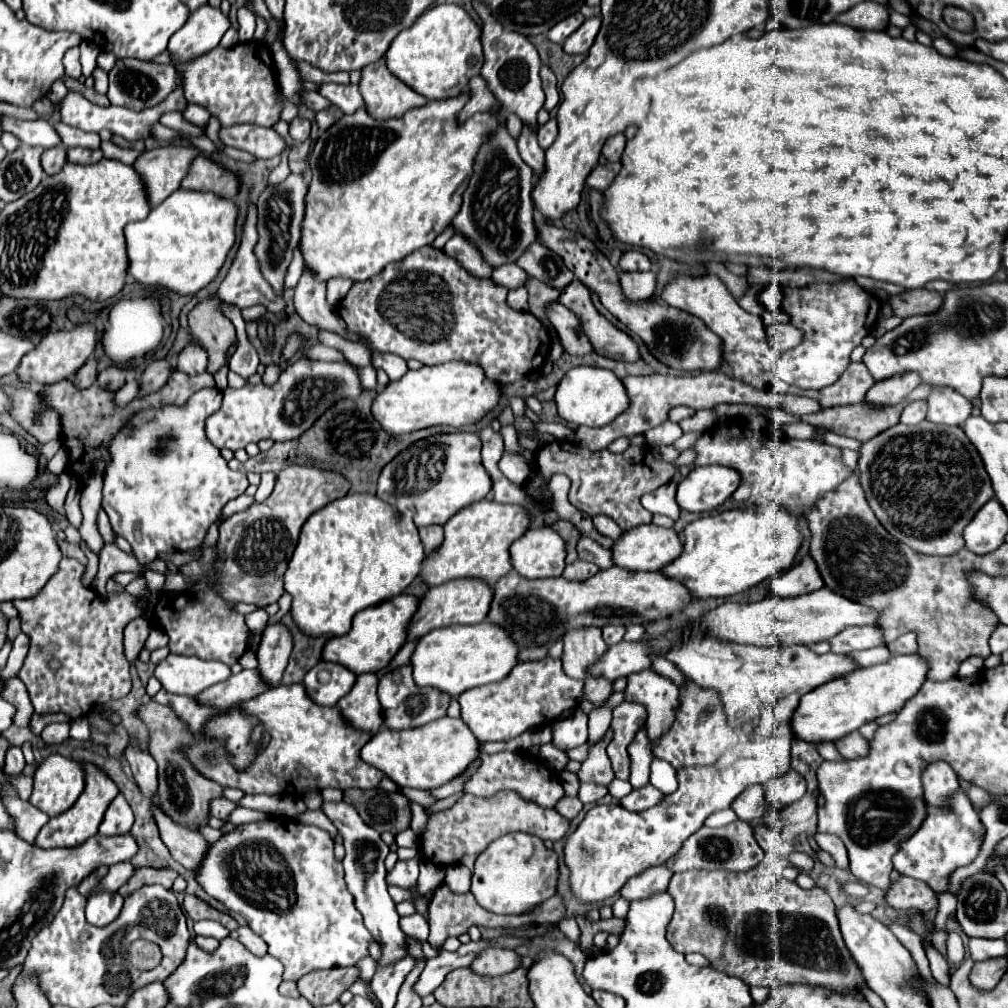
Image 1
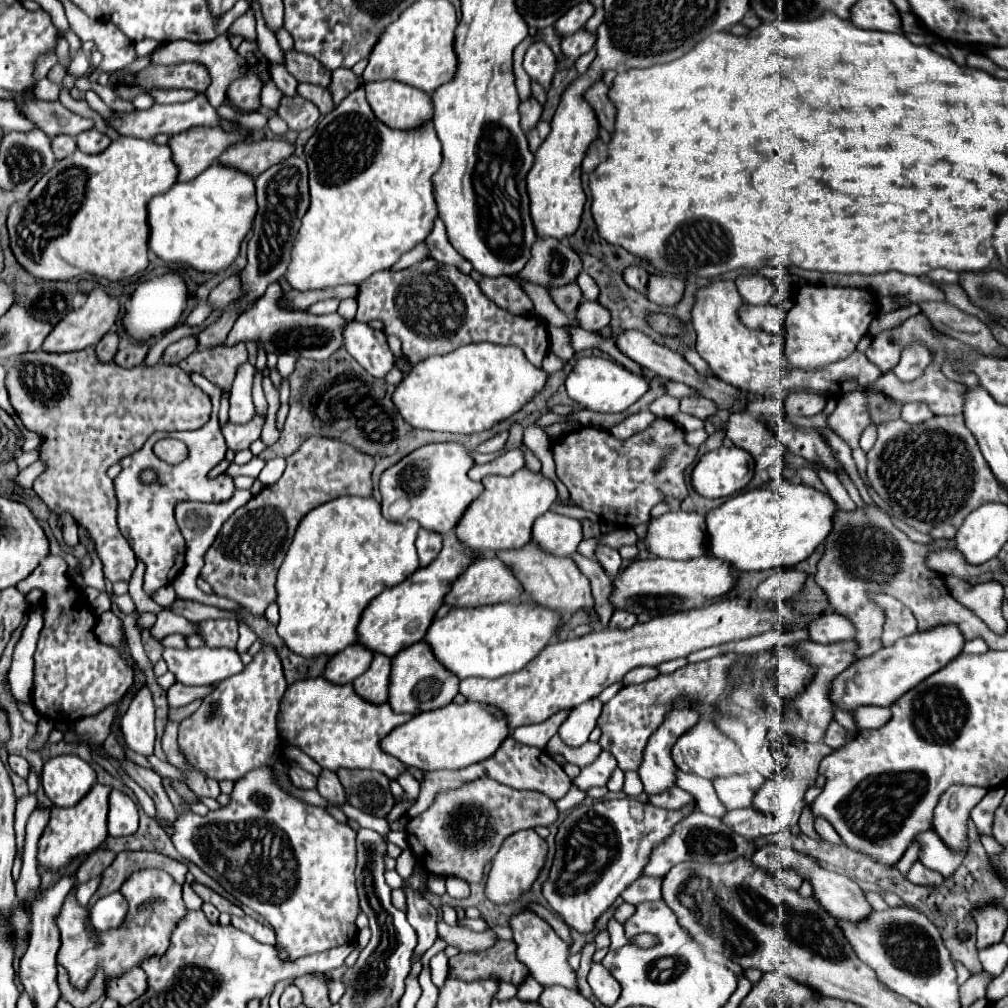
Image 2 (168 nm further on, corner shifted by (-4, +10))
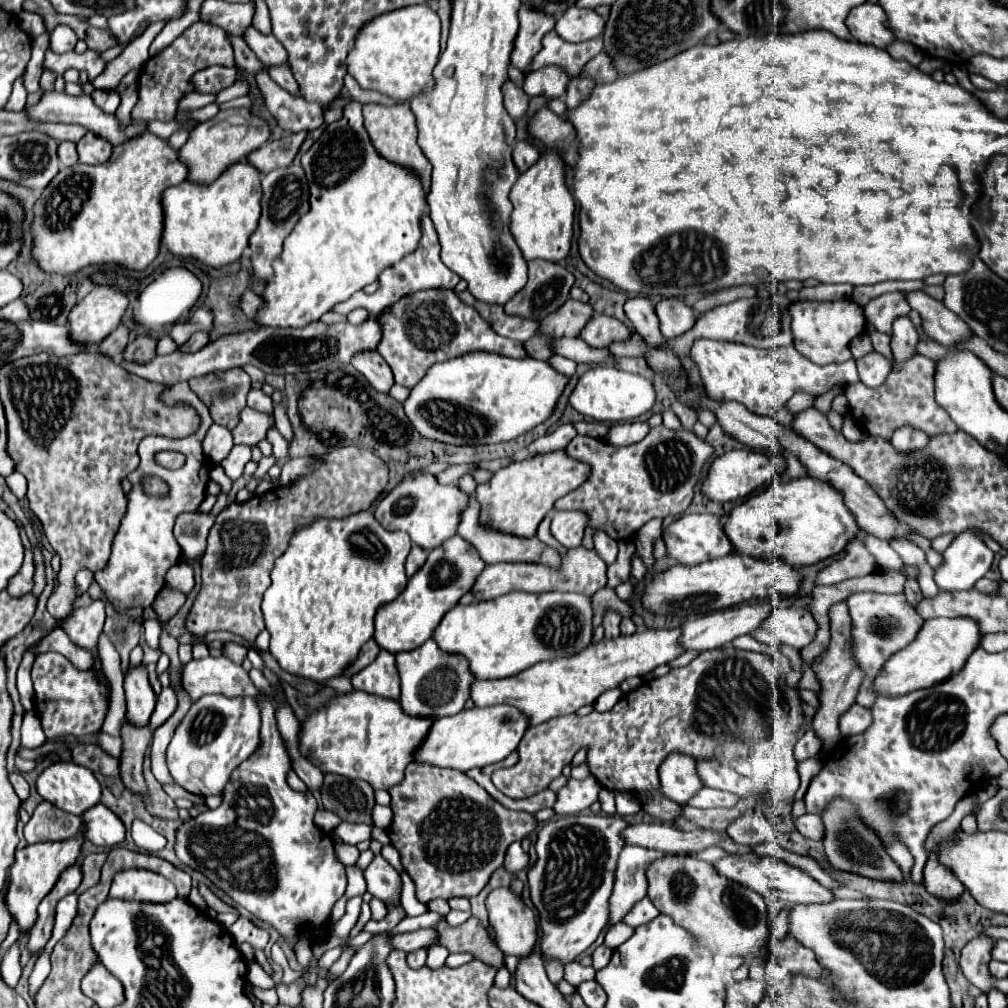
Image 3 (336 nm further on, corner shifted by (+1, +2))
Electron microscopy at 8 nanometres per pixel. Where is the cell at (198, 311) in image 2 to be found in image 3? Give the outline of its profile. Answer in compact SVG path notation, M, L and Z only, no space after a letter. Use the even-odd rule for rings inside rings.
M169 335L163 336L157 341L156 352L159 355L167 355L177 349L176 343L169 337Z

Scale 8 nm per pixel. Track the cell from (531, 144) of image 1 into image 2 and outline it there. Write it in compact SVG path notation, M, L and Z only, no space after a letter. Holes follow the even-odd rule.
M532 95L526 101L520 101L520 117L522 117L520 125L524 131L530 131L538 123L540 115L542 115L542 105Z

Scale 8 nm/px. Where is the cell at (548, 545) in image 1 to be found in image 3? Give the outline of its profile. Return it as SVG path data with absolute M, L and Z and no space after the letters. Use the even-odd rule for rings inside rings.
M555 511L551 519L551 535L565 547L573 549L581 545L587 515L581 511Z

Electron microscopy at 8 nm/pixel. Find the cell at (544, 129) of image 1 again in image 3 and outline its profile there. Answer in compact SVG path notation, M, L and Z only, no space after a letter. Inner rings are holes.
M519 141L513 149L513 161L519 167L519 171L527 171L535 161L539 159L539 149L533 141Z

